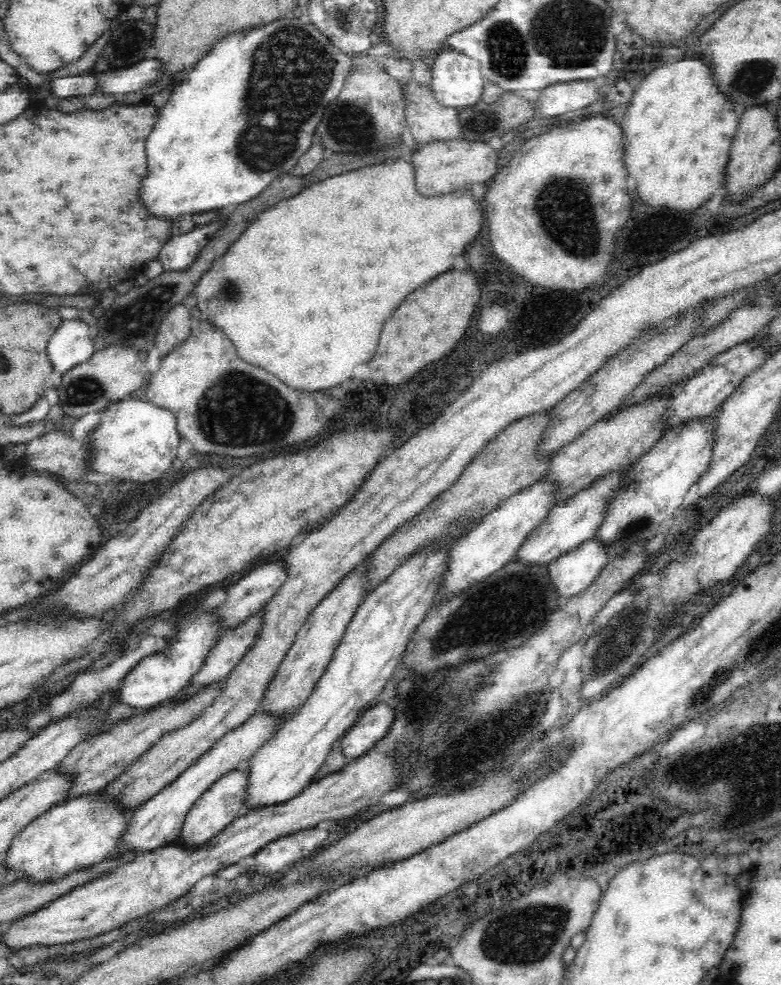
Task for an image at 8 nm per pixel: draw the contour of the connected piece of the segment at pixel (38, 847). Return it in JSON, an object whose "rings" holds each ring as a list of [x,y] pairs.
{"rings":[[[105,789],[62,802],[43,812],[30,826],[26,826],[14,838],[10,850],[3,854],[5,856],[5,866],[11,872],[14,872],[11,877],[23,877],[25,875],[31,879],[31,882],[34,882],[34,880],[35,882],[50,882],[50,880],[57,880],[60,876],[65,876],[68,872],[94,866],[94,864],[102,862],[106,857],[116,852],[136,811],[137,808],[128,809],[121,806],[117,796],[109,796]]]}

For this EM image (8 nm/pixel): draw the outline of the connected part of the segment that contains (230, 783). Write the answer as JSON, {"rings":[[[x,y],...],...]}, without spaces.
{"rings":[[[249,767],[245,769],[234,769],[222,778],[219,778],[206,792],[203,792],[198,800],[189,808],[185,816],[186,822],[182,825],[181,835],[178,843],[186,847],[194,847],[197,844],[206,843],[206,840],[214,839],[228,824],[234,821],[235,814],[243,807],[247,796],[247,780],[249,779]]]}

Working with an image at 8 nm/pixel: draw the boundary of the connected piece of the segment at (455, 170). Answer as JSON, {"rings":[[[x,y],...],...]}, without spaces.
{"rings":[[[448,140],[448,142],[419,145],[412,151],[410,158],[414,167],[414,183],[418,193],[433,197],[457,191],[462,187],[481,188],[496,174],[496,153],[496,150],[484,142]]]}

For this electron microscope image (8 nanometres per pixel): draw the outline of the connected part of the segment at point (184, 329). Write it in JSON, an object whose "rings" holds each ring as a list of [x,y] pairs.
{"rings":[[[182,302],[168,311],[168,314],[162,319],[160,328],[156,335],[156,348],[160,350],[160,356],[164,359],[174,348],[183,344],[190,336],[190,305]]]}

